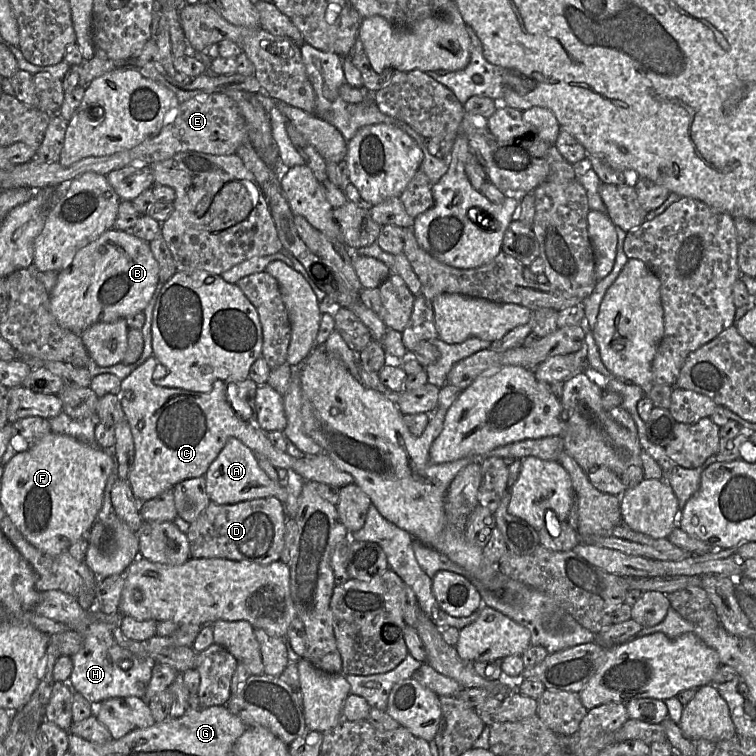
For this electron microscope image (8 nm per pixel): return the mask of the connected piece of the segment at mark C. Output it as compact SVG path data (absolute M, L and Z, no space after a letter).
M154 356L147 358L121 380L121 390L117 394L133 436L134 462L128 483L139 502L172 489L183 480L204 476L230 437L239 439L255 454L267 458L274 467L293 469L305 481L338 488L354 483L352 475L340 470L325 453L298 458L275 448L267 432L256 424L242 420L235 413L227 399L224 381L216 380L209 392L162 387L153 379L158 364Z

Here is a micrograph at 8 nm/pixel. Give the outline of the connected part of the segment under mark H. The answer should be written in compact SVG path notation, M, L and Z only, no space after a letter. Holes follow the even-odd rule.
M48 590L41 593L34 613L64 623L69 626L70 630L82 636L84 644L76 654L71 656L73 669L67 681L74 691L82 694L92 704L100 704L115 697L144 698L152 676L152 669L157 662L149 658L138 657L119 646L114 638L111 624L97 620L91 611L83 609L77 597L59 590ZM125 659L133 663L128 670L120 667L120 662Z

